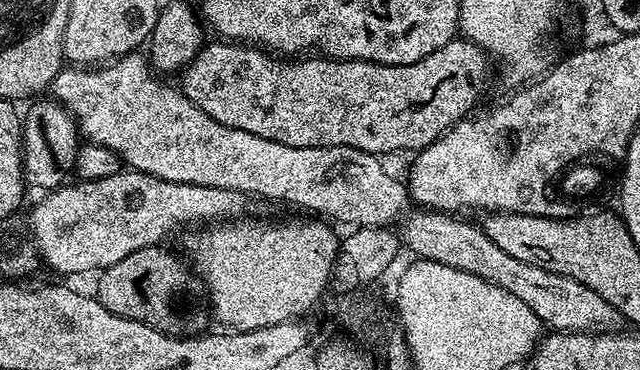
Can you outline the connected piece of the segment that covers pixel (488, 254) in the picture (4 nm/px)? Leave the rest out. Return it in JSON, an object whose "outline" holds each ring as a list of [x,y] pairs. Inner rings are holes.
{"outline":[[[135,51],[127,53],[124,57],[119,57],[113,63],[107,63],[101,67],[64,67],[56,75],[52,84],[52,97],[59,105],[63,105],[65,109],[74,116],[74,120],[78,122],[78,131],[83,138],[86,137],[94,145],[99,145],[102,149],[107,149],[110,153],[115,153],[120,160],[123,161],[123,166],[129,167],[131,170],[147,173],[153,177],[159,177],[165,181],[175,181],[176,183],[184,183],[185,185],[203,185],[204,187],[220,187],[221,189],[231,189],[237,193],[245,193],[251,198],[267,197],[270,201],[283,201],[286,205],[299,205],[302,209],[311,209],[311,214],[321,215],[323,218],[329,219],[331,222],[343,221],[346,227],[361,227],[363,225],[371,225],[372,227],[380,227],[381,229],[387,227],[396,227],[396,232],[400,238],[401,244],[406,245],[414,252],[415,258],[424,261],[435,261],[436,263],[444,263],[448,267],[456,267],[460,271],[468,271],[472,275],[476,275],[480,279],[484,279],[488,283],[492,283],[496,287],[500,287],[504,291],[508,291],[512,295],[516,295],[516,299],[521,299],[523,303],[528,303],[528,307],[532,307],[532,311],[538,320],[542,322],[543,326],[549,327],[551,330],[562,333],[584,333],[587,331],[602,331],[607,327],[618,327],[623,324],[624,319],[617,313],[608,303],[604,303],[604,299],[600,299],[600,295],[596,295],[596,291],[592,291],[588,287],[584,287],[584,283],[576,283],[576,279],[568,279],[568,275],[556,275],[556,271],[544,271],[544,267],[532,267],[532,263],[520,263],[520,259],[512,259],[512,255],[507,255],[506,252],[500,251],[500,247],[496,247],[496,243],[492,243],[492,239],[488,239],[488,235],[477,224],[474,225],[470,221],[461,221],[461,216],[451,215],[449,212],[435,212],[432,209],[423,207],[415,207],[412,204],[410,194],[407,186],[397,181],[384,166],[381,165],[379,158],[373,153],[365,153],[356,147],[288,147],[284,143],[276,143],[272,139],[264,139],[260,135],[252,135],[245,133],[239,129],[228,127],[224,123],[214,121],[204,111],[200,111],[200,107],[196,107],[196,103],[189,101],[182,93],[181,88],[170,85],[165,85],[161,76],[156,75],[149,60],[141,52]]]}

